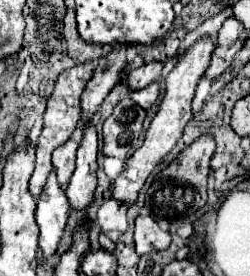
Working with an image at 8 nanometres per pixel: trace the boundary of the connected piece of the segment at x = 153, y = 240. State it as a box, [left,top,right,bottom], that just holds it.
[135,215,171,255]

